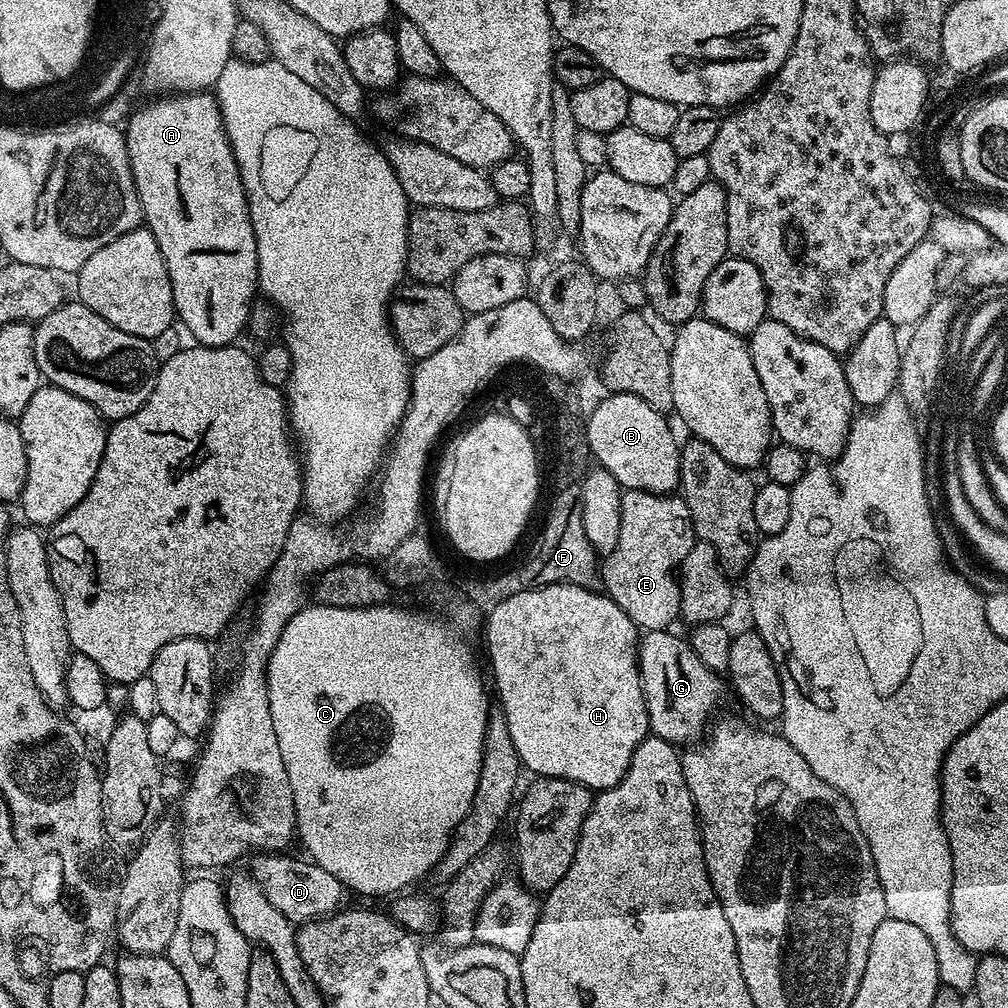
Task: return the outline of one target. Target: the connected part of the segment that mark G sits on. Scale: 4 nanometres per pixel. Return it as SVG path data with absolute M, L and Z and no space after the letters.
M672 630L645 631L639 637L640 681L648 707L648 727L651 735L668 740L677 746L688 746L705 735L706 729L713 719L712 711L724 700L726 680L721 673L712 672L710 666L706 666L702 662L702 658L698 658L698 654L694 654L694 650L688 645L688 641L683 635L675 636L674 633L675 631Z

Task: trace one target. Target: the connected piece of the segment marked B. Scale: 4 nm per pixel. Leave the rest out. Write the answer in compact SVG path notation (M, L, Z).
M614 392L605 395L605 400L597 406L592 412L592 417L586 420L586 439L588 441L588 451L591 459L595 461L599 467L604 468L610 474L614 474L614 478L619 482L621 489L635 490L637 492L659 492L661 494L672 494L679 489L680 486L680 444L676 436L672 433L672 428L667 424L665 413L654 410L654 406L650 406L642 398L638 398L634 394L626 394L625 392Z

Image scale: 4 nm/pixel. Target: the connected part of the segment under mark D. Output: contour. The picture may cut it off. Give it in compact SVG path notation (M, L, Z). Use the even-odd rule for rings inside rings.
M268 850L261 852L264 853L249 862L247 871L258 882L266 898L270 898L270 906L274 906L274 910L282 913L294 926L319 920L322 916L331 916L345 907L344 884L334 878L334 874L322 870L322 866L307 859L295 860L292 856L280 856L284 854L273 854Z

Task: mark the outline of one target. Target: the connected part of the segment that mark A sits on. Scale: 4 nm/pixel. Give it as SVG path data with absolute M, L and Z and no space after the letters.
M211 91L189 92L187 94L168 94L164 100L156 100L145 108L140 108L128 120L126 139L128 142L128 157L132 167L132 177L136 183L136 193L140 199L142 220L146 227L152 231L158 242L158 250L162 250L162 258L166 262L166 270L170 274L172 287L172 306L175 315L188 327L188 332L193 336L197 345L206 348L223 348L231 345L248 327L248 316L254 307L252 295L257 295L258 281L256 279L256 239L254 226L250 222L248 213L248 199L242 186L242 178L238 170L238 162L228 145L228 138L224 134L224 126L220 123L220 110L215 95Z

